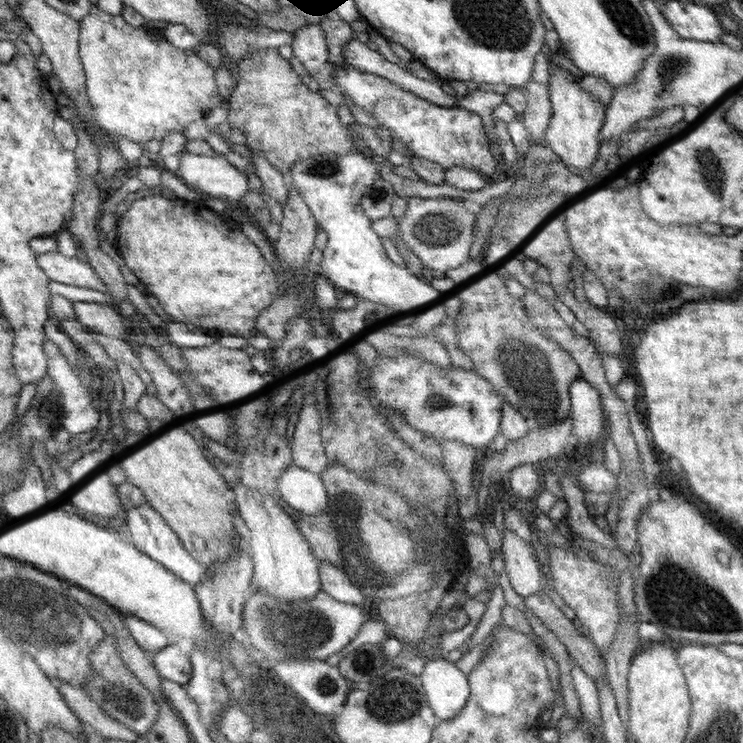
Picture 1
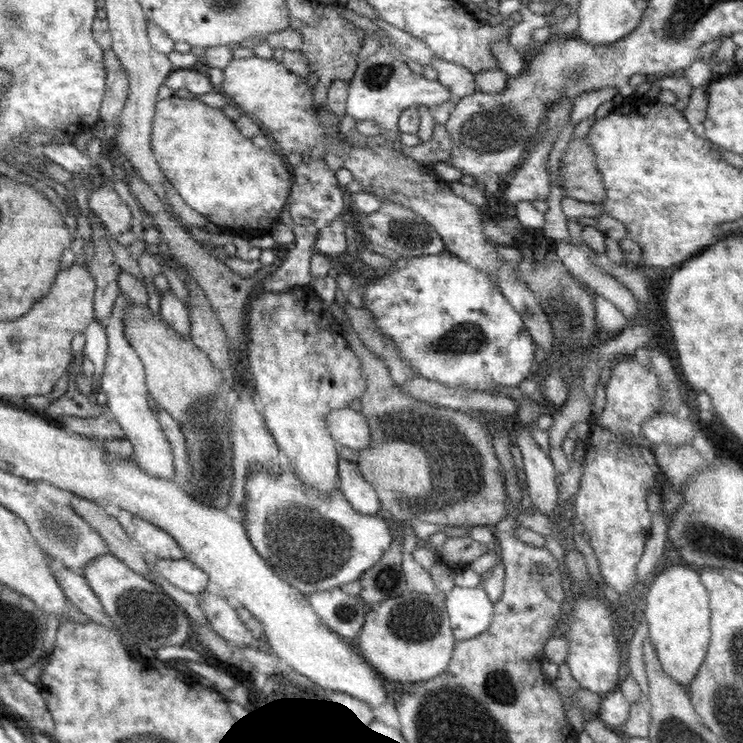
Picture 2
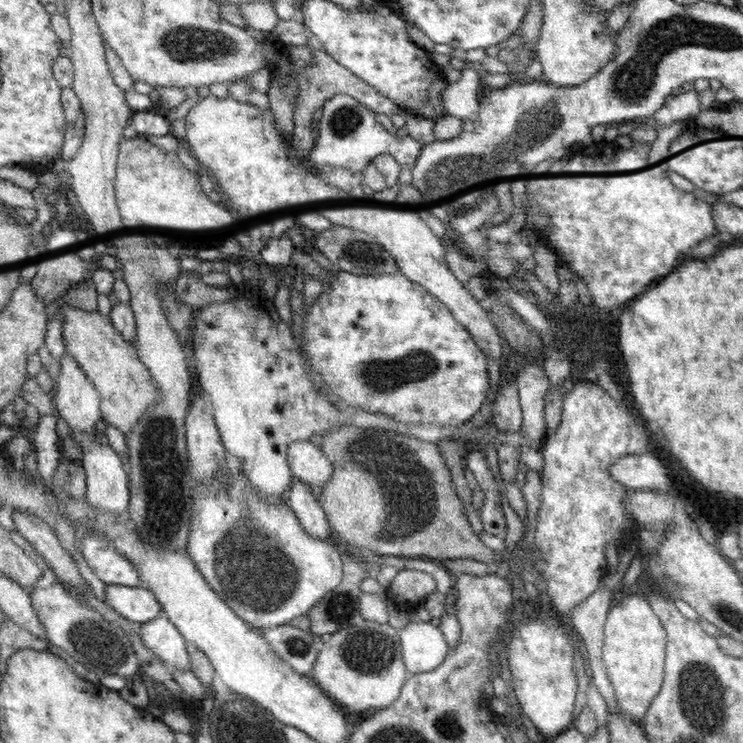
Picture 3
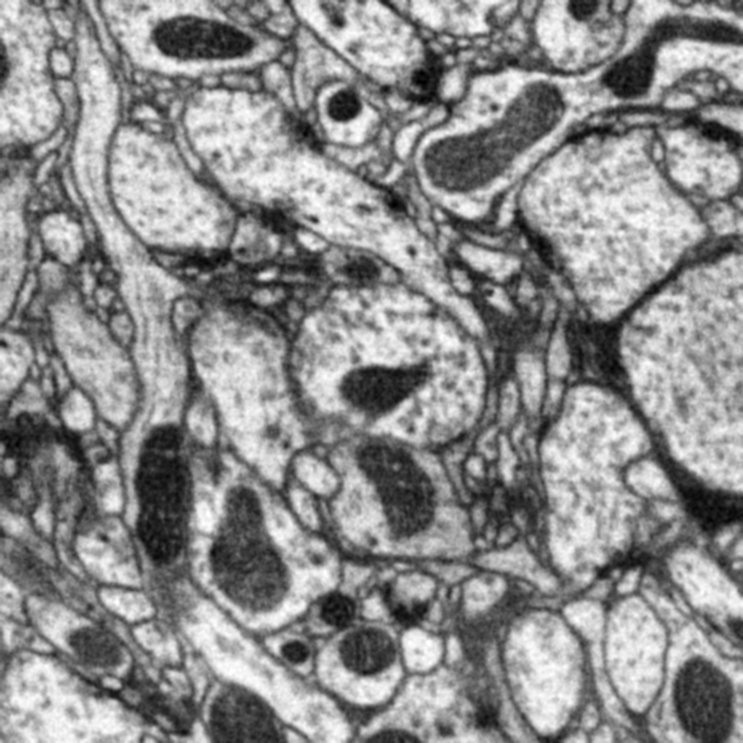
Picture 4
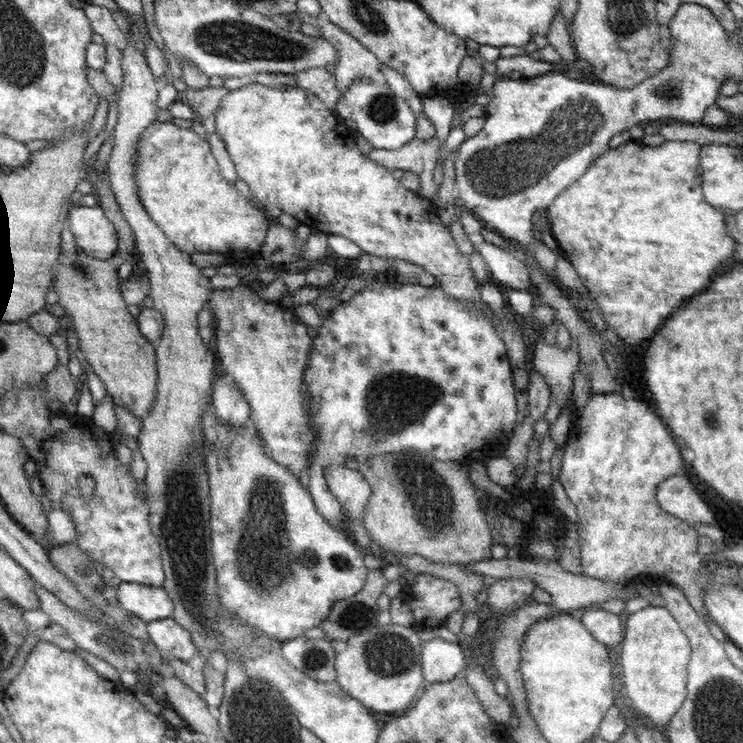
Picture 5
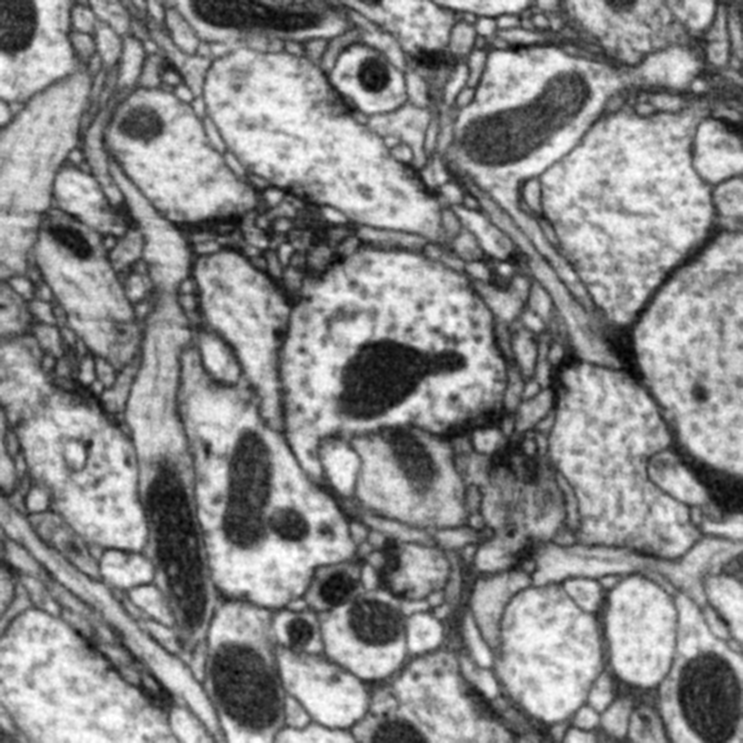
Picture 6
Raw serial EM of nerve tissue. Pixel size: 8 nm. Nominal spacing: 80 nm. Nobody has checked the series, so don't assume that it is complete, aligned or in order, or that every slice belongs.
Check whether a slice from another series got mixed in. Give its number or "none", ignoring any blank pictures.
none

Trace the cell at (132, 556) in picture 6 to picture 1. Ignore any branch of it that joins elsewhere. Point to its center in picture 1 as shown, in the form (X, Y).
(172, 664)

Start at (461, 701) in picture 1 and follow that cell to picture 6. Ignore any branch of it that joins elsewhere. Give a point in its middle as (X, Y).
(426, 634)

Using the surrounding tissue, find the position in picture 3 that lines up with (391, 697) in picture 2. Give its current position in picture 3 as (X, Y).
(345, 732)

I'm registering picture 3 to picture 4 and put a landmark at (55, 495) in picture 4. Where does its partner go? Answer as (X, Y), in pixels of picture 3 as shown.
(54, 487)

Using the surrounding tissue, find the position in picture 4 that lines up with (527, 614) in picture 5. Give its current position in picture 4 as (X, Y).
(504, 602)

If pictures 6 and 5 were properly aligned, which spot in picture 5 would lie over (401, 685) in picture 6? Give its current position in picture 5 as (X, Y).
(415, 714)

